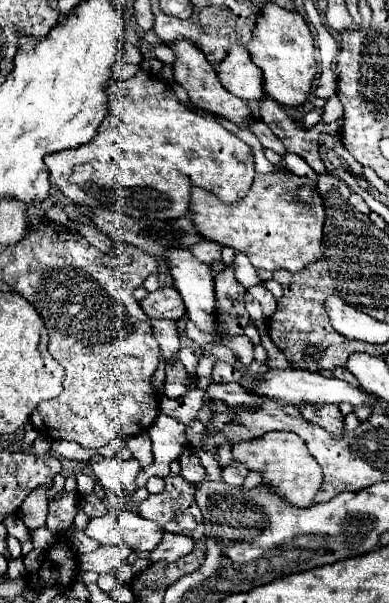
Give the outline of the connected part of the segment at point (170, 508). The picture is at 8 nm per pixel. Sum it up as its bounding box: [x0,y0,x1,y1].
[137,476,201,534]

